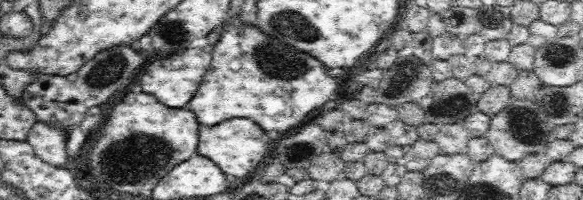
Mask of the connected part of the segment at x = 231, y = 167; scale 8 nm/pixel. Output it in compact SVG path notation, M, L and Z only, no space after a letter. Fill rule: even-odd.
M231 119L219 125L199 125L199 155L213 159L225 175L233 175L237 179L247 177L255 167L259 167L259 159L267 155L269 137L265 131L251 119Z

